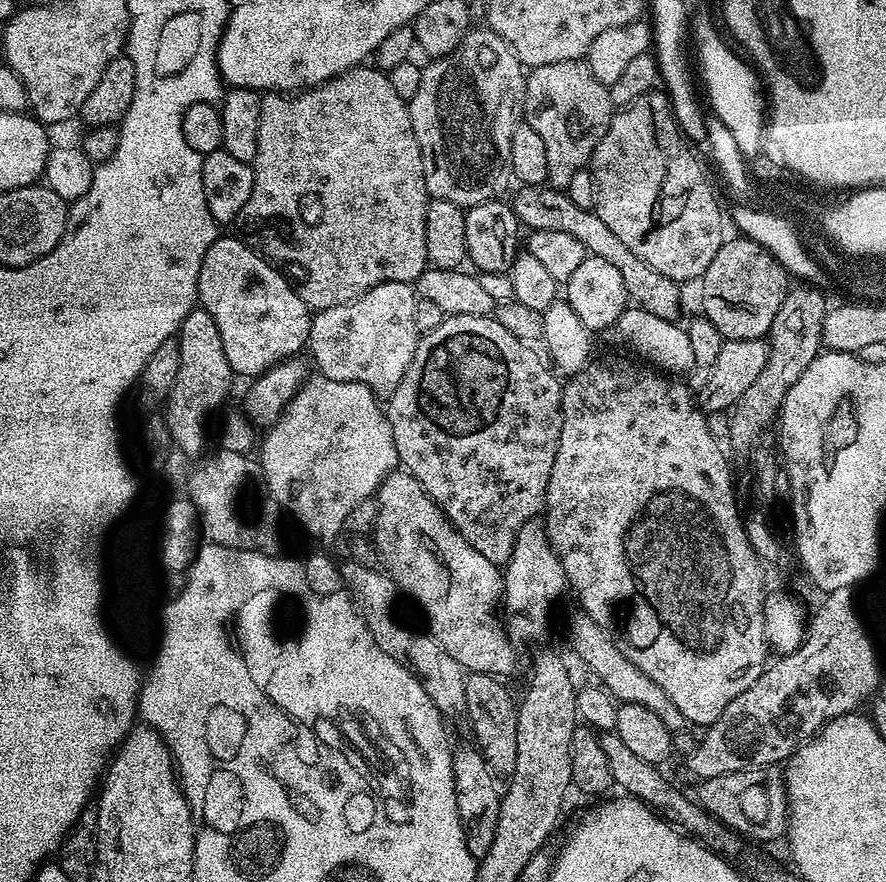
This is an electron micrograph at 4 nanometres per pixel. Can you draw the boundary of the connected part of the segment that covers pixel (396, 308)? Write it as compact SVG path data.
M386 282L342 306L319 309L313 315L306 345L320 367L319 375L334 382L362 382L380 398L391 394L414 358L418 341L414 322L417 299L412 284Z

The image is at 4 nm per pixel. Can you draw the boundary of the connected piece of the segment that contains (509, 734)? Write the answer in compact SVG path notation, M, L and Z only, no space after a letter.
M483 672L469 673L464 684L467 700L465 713L472 724L475 745L482 752L484 760L497 779L509 779L514 772L514 766L517 765L518 712L512 708L515 697L508 692L503 681Z

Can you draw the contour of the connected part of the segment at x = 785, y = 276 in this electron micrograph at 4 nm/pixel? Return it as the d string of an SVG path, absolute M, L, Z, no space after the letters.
M745 236L725 239L707 267L706 274L700 279L702 286L703 315L714 323L725 340L752 341L767 337L771 324L790 289L790 275L774 255L762 245Z

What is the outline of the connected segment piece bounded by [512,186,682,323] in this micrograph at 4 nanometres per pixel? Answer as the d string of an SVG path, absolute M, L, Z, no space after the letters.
M521 187L516 198L512 200L516 219L521 225L536 231L538 229L562 230L566 234L571 234L578 241L582 242L585 251L589 255L600 257L617 267L622 275L623 286L627 291L629 299L639 308L646 310L650 314L657 315L667 321L675 323L680 317L680 296L681 285L664 274L654 270L642 261L628 246L619 241L614 230L607 226L606 222L597 215L593 209L586 209L575 206L567 193L553 188Z

